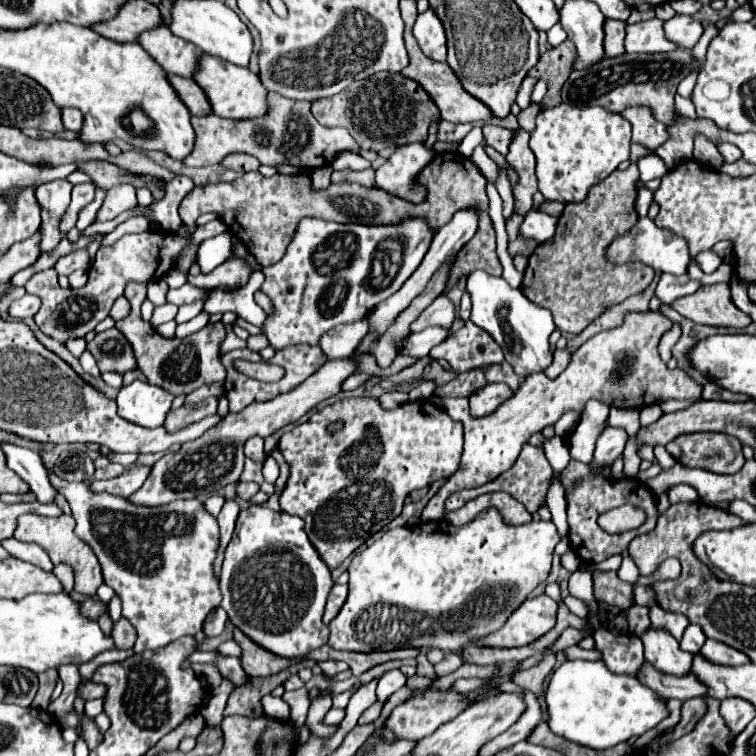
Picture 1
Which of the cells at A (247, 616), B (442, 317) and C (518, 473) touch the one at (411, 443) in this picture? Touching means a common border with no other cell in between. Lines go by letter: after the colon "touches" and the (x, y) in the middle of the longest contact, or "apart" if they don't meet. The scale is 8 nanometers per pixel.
A: touches (308, 537)
B: apart
C: apart

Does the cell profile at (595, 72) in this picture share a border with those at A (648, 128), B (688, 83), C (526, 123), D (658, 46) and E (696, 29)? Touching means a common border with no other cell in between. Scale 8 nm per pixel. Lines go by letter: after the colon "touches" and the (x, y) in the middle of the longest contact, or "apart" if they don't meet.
A: touches (652, 112)
B: touches (684, 78)
C: apart
D: touches (651, 52)
E: touches (685, 47)

